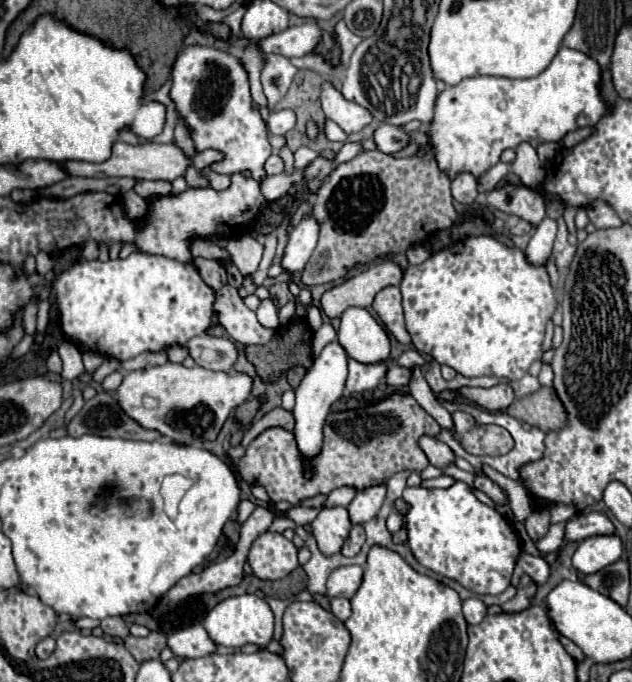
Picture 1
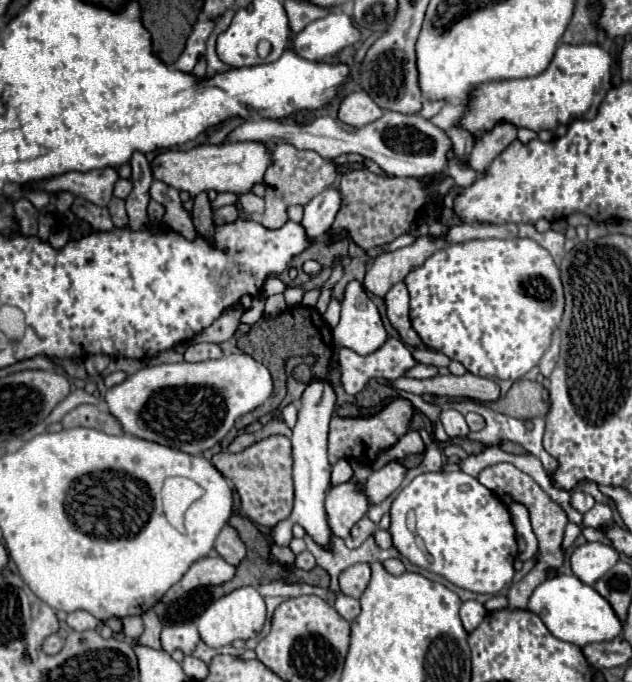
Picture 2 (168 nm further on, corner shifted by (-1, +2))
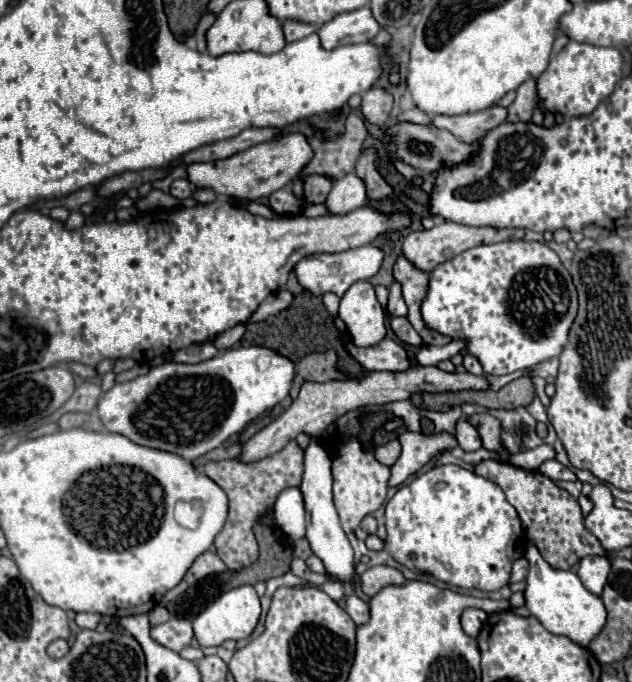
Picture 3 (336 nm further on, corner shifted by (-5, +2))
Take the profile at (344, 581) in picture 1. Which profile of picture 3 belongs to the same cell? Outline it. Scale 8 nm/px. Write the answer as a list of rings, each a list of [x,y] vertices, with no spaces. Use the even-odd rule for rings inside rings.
[[[372,566],[360,576],[360,588],[366,596],[374,596],[380,588],[388,584],[402,584],[406,578],[400,570],[390,566]]]

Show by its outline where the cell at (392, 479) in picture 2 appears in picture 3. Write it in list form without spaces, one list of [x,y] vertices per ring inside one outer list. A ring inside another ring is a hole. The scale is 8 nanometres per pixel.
[[[406,430],[398,436],[398,440],[402,444],[402,454],[396,460],[396,464],[390,468],[388,486],[392,486],[392,488],[400,486],[408,476],[416,474],[434,454],[456,446],[454,436],[450,436],[450,434],[424,436],[424,434]]]

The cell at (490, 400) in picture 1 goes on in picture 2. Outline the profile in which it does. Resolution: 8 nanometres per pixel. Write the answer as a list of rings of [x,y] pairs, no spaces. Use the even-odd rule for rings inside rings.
[[[466,372],[464,376],[434,376],[426,380],[416,380],[416,378],[398,378],[388,382],[390,388],[394,390],[406,390],[412,394],[436,394],[436,396],[454,396],[454,398],[472,398],[480,402],[496,400],[500,396],[500,388],[494,380],[474,376]]]

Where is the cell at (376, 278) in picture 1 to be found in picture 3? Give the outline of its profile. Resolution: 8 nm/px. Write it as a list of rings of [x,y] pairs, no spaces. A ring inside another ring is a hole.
[[[442,220],[438,222],[434,228],[430,230],[422,230],[422,232],[410,232],[402,244],[402,254],[406,256],[406,260],[410,260],[418,270],[422,272],[430,272],[436,264],[446,262],[448,258],[454,258],[456,254],[478,246],[478,244],[494,244],[494,242],[502,242],[502,240],[520,240],[524,238],[524,230],[522,228],[474,228],[474,226],[464,226],[464,224],[456,224],[456,222],[448,222]]]

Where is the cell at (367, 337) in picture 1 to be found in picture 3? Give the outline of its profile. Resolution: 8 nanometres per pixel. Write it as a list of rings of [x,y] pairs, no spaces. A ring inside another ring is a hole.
[[[356,282],[340,298],[340,318],[356,346],[376,346],[386,338],[384,310],[370,282]]]

